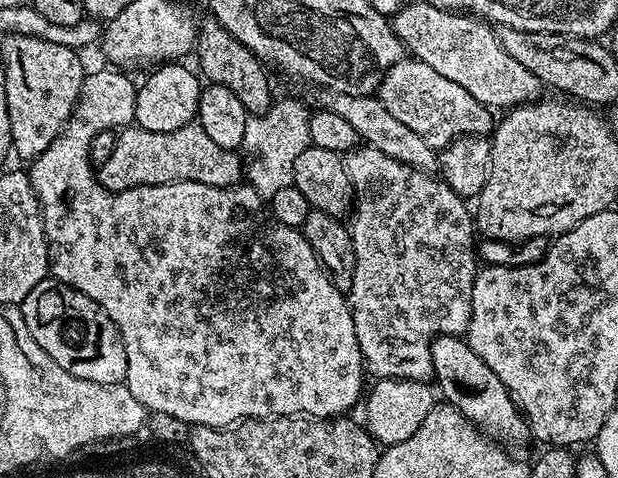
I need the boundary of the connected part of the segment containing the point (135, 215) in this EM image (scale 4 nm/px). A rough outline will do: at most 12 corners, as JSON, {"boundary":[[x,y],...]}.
{"boundary":[[81,85],[30,164],[49,271],[191,427],[343,417],[351,304],[250,185],[110,191]]}

